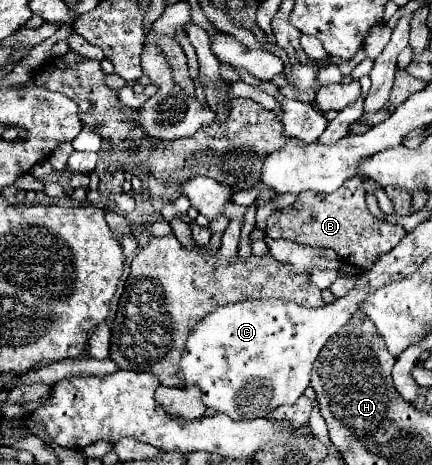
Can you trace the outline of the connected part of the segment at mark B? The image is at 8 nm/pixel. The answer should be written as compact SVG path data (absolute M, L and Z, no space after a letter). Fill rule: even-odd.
M353 176L331 194L301 192L297 202L285 210L279 210L267 218L265 234L273 240L291 240L303 246L329 248L341 260L349 260L351 266L367 266L373 258L393 250L407 234L403 226L377 220L365 206L363 180Z

